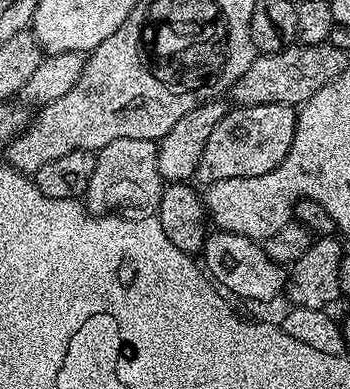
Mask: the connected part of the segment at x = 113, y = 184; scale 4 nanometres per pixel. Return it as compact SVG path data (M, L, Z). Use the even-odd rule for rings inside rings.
M113 139L95 153L93 175L85 194L85 208L96 215L114 215L125 219L155 217L159 212L165 184L157 167L158 144L145 139Z

